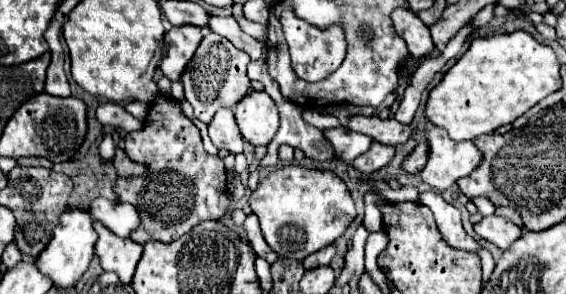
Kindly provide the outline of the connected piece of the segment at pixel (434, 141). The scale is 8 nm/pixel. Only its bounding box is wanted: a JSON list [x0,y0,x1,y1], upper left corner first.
[422,129,482,191]

